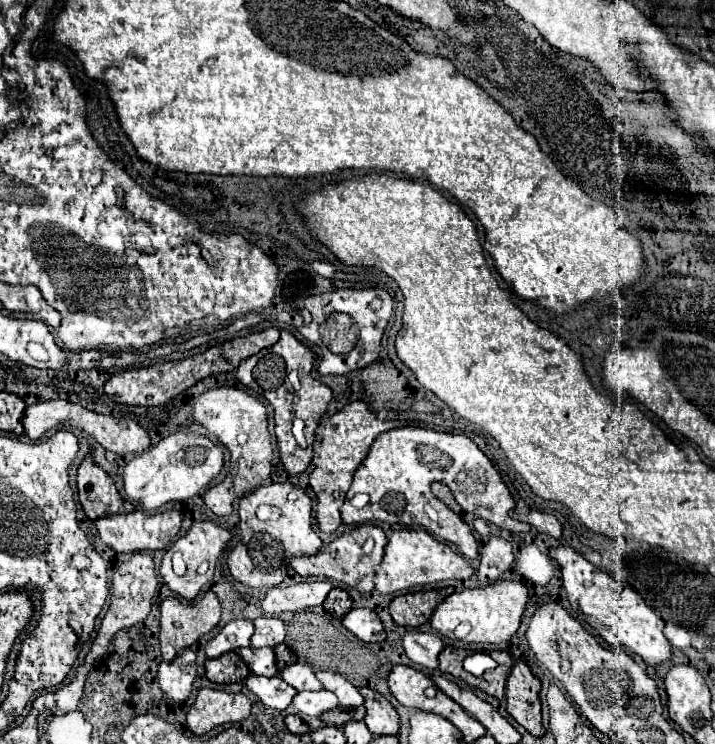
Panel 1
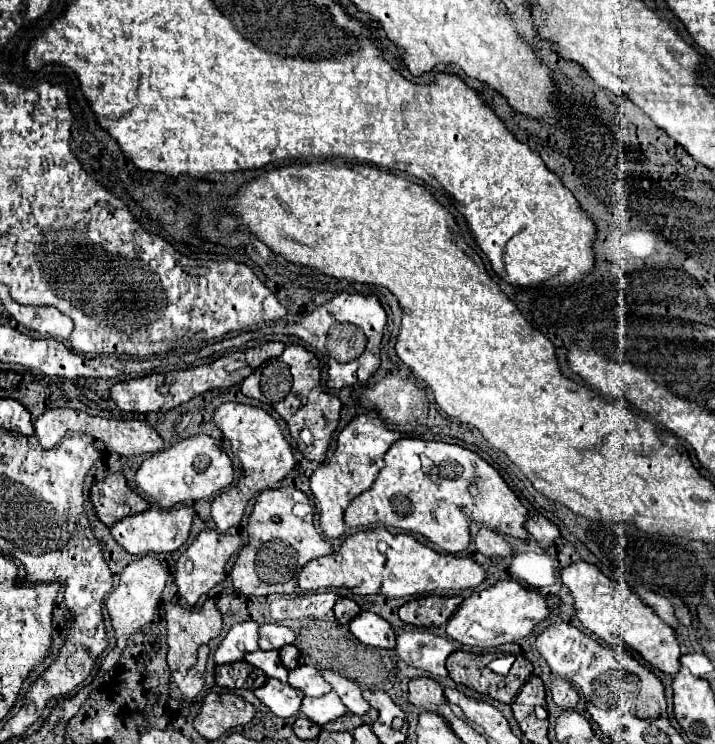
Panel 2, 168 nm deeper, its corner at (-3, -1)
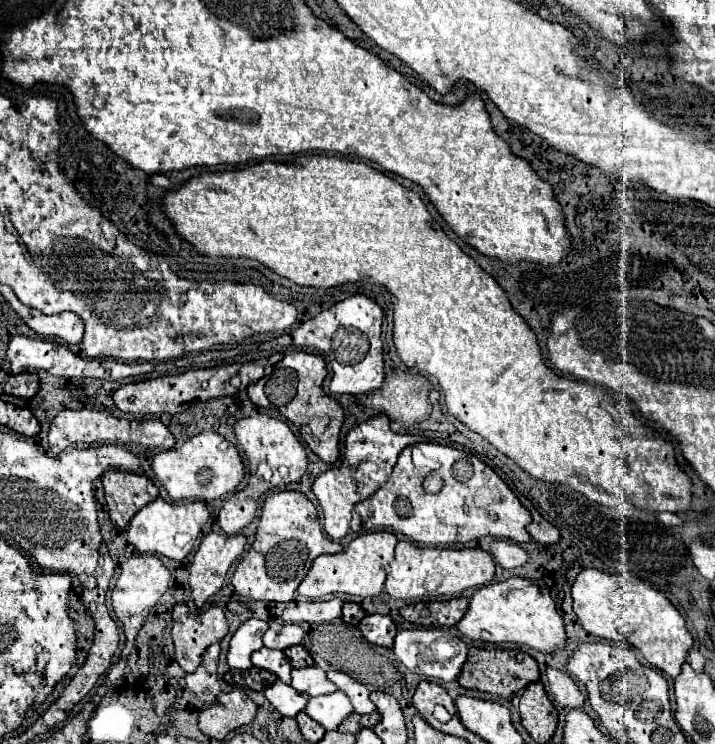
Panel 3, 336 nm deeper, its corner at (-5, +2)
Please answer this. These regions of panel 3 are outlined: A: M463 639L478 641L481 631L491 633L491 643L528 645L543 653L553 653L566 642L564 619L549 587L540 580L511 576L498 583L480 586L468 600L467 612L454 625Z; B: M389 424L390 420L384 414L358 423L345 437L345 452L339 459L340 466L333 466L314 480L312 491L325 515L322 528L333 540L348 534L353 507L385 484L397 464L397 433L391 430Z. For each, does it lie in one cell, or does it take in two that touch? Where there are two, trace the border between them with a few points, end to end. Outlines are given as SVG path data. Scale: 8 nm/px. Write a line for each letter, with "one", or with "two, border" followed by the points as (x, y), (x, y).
A: one
B: one

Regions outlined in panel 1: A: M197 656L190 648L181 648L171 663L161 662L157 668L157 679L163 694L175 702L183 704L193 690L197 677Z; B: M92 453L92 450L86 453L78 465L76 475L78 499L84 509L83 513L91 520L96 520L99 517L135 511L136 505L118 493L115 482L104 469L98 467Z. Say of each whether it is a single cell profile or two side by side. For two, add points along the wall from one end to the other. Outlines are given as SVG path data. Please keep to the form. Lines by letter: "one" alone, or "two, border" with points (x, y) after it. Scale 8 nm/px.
A: one
B: one

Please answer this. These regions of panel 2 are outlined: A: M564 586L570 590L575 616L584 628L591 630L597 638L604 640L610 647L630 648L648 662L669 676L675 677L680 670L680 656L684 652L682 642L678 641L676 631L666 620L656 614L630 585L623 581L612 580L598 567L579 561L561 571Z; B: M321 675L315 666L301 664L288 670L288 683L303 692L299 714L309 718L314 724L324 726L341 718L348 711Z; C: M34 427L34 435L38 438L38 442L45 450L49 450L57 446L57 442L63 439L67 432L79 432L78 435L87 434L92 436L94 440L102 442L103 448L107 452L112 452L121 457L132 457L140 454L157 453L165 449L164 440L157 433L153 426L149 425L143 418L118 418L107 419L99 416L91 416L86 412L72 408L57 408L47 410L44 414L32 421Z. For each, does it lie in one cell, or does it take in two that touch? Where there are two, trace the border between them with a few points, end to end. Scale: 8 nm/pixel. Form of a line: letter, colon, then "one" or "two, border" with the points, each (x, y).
A: one
B: two, border (331, 691), (320, 696), (304, 696)
C: one

